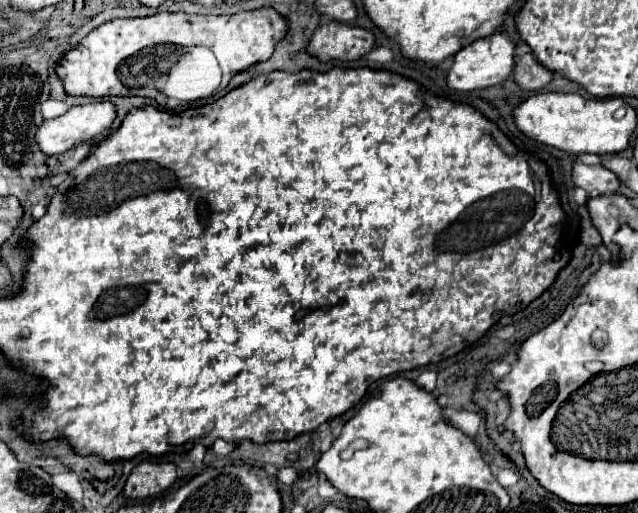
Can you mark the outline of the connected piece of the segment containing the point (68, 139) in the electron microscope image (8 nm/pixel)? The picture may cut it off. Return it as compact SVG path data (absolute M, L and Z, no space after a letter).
M109 101L69 107L61 117L43 121L35 133L35 141L45 155L61 155L75 141L89 141L101 135L113 123L115 109Z

